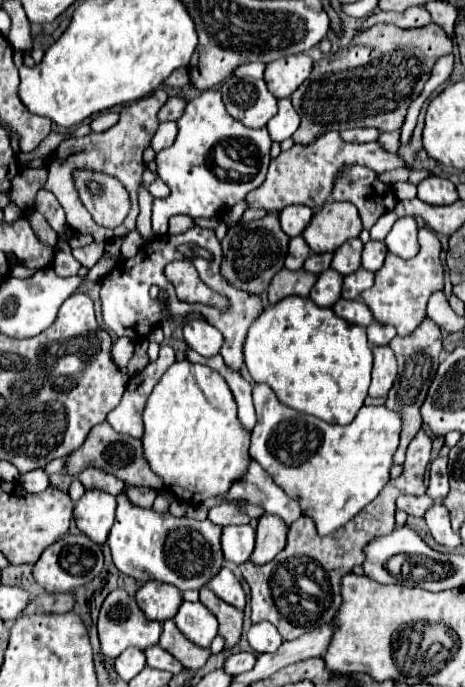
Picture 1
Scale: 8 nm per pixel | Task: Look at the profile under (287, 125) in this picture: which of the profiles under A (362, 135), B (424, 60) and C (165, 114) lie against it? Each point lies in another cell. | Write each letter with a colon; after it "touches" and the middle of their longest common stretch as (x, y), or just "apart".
A: apart
B: touches (297, 114)
C: apart

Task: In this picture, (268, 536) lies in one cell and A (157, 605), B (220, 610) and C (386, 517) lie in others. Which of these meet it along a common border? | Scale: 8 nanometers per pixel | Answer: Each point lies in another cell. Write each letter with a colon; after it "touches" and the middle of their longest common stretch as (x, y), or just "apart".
A: apart
B: apart
C: touches (270, 560)

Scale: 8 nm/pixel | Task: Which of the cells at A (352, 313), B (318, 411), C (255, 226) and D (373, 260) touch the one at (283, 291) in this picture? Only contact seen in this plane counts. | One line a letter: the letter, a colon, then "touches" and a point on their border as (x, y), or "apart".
A: apart
B: touches (290, 295)
C: touches (273, 277)
D: apart

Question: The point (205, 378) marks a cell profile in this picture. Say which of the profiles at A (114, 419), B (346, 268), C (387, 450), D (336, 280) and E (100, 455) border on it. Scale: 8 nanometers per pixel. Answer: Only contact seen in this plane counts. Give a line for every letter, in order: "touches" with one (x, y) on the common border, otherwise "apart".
A: touches (149, 395)
B: apart
C: touches (249, 445)
D: apart
E: touches (148, 464)

